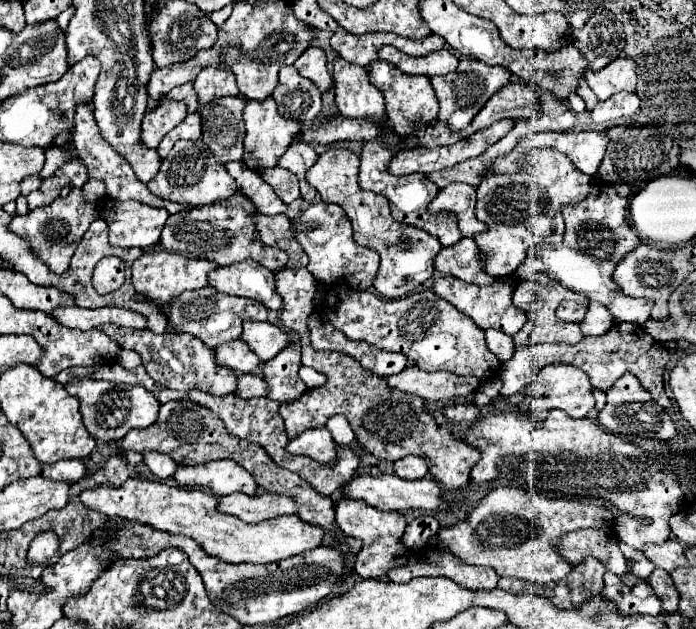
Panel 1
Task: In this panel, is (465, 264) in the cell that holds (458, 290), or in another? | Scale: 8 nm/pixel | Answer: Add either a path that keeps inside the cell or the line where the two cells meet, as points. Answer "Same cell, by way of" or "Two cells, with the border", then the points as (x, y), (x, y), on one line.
Two cells, with the border (437, 275), (442, 277), (454, 276), (459, 280), (464, 280), (477, 286), (488, 286), (500, 279)

